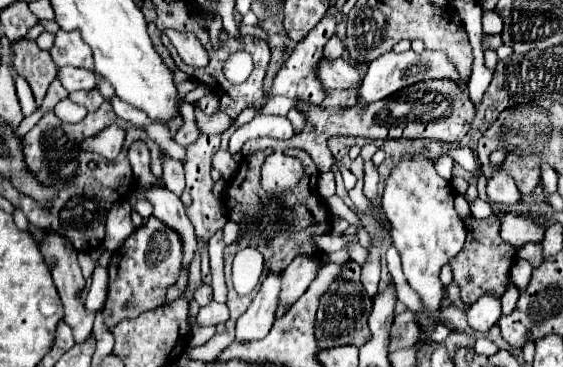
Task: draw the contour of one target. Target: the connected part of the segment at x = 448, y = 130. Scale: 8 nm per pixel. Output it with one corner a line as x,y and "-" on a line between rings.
449,78
439,80
425,80
411,84
397,94
391,94
385,100
373,102
365,108
319,108
307,106
305,102
295,102
299,110
307,114
307,126
299,135
287,140
277,140
269,137
249,139
241,150
243,156
248,156
256,151
273,149
274,152
283,152
286,148
300,148
309,152
317,170
327,172
333,164
333,154
327,148
327,140
331,136
361,136
371,140
397,140
397,138
429,138
441,142
459,142
473,122
475,110
467,90
461,90
457,82

